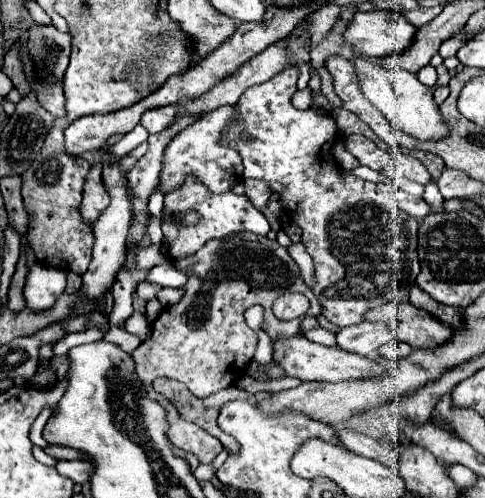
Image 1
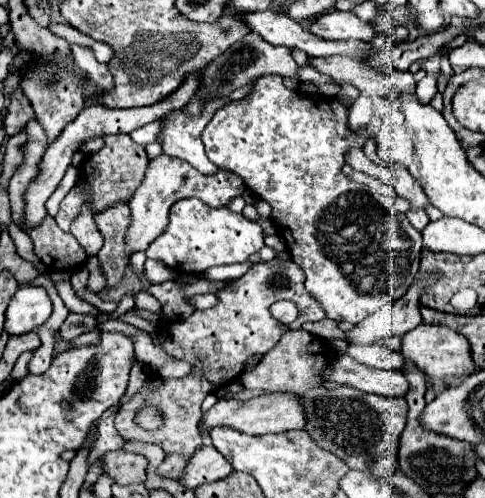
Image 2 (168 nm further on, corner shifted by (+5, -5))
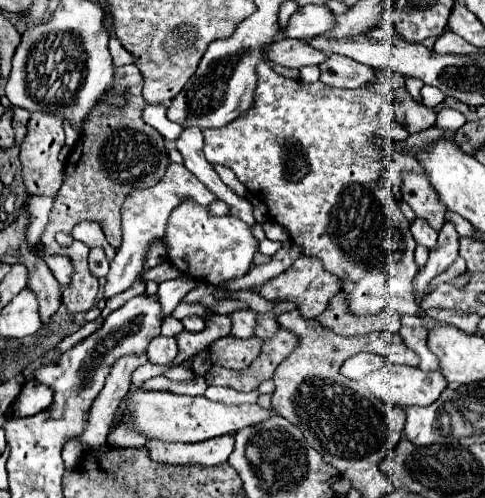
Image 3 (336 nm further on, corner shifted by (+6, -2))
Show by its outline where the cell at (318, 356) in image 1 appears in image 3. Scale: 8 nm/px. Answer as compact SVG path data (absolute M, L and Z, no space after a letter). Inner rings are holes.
M385 363L381 369L369 373L367 385L373 395L385 403L401 407L431 405L447 387L441 371L421 371L409 365Z

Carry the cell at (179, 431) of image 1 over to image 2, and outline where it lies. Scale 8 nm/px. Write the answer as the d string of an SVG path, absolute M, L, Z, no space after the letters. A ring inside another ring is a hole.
M258 262L254 264L242 278L232 280L224 290L218 292L220 304L216 304L210 310L196 310L190 318L178 320L168 324L168 336L164 344L160 344L162 350L166 350L170 356L186 360L194 366L192 374L182 380L166 380L162 388L148 390L142 388L128 404L124 404L116 416L116 430L126 440L140 440L158 444L168 456L166 460L156 468L156 474L162 478L176 480L188 458L202 446L202 436L198 432L198 420L202 416L202 400L212 394L218 386L232 382L242 370L244 360L252 354L266 354L272 350L278 342L278 338L284 334L282 324L276 322L268 308L270 304L278 300L290 300L298 306L298 318L290 324L290 328L300 328L304 322L316 322L322 320L326 314L310 294L306 294L304 288L304 270L296 262ZM144 406L154 406L162 414L162 426L156 430L146 430L134 422L136 412Z

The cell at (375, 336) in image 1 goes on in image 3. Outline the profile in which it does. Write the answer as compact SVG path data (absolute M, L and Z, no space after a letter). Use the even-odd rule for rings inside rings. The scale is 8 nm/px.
M445 223L439 231L437 247L433 247L429 253L429 261L425 263L425 267L419 269L417 277L413 279L415 299L421 297L421 293L437 275L441 275L453 265L453 261L457 259L457 249L459 249L459 235L451 223Z

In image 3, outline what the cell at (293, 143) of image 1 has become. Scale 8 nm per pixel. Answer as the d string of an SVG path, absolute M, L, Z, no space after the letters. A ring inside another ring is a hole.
M269 65L257 67L259 79L257 79L257 91L255 91L253 109L251 109L247 115L243 115L241 119L235 119L233 123L229 123L229 125L225 125L225 127L205 129L205 131L203 131L203 137L205 137L205 147L203 147L203 151L205 151L205 157L207 157L209 163L229 167L229 169L237 175L237 179L239 179L247 189L251 189L251 193L255 193L257 197L261 197L259 201L263 201L263 203L267 205L267 211L269 211L271 221L279 223L281 227L285 227L285 229L289 231L291 241L303 249L303 255L305 255L305 257L317 257L317 259L323 263L325 271L329 271L329 273L333 273L335 277L339 277L339 281L341 281L341 285L343 285L343 293L347 295L347 309L349 309L349 313L359 315L359 317L365 317L365 315L377 315L377 313L381 313L381 311L385 311L385 309L389 309L389 311L395 309L395 311L405 313L405 315L415 315L415 313L417 313L417 303L415 303L415 299L413 299L413 285L411 285L411 283L413 283L413 277L415 277L417 271L419 271L419 267L417 267L417 263L415 263L415 257L413 257L417 243L415 243L415 239L413 239L413 235L411 235L411 231L409 231L409 221L403 217L403 213L399 213L399 221L397 221L395 215L389 215L389 213L393 213L393 211L397 211L397 209L391 209L391 211L387 209L387 205L383 203L383 199L379 199L379 195L377 195L377 191L379 191L377 185L379 185L379 181L381 181L383 177L395 175L395 173L399 173L399 171L403 171L403 169L409 169L409 171L413 171L413 173L421 173L421 165L419 165L413 153L415 153L417 149L427 147L431 141L437 141L439 137L453 137L454 139L455 132L439 129L439 127L436 126L419 133L410 134L410 136L402 142L402 146L395 145L387 141L387 139L379 139L379 145L375 145L375 143L373 143L373 133L375 133L381 125L385 125L385 123L389 123L389 121L395 119L395 111L393 111L393 97L395 97L395 93L393 93L393 91L395 91L397 87L403 87L403 85L405 85L405 79L403 79L401 75L397 75L397 73L393 73L393 71L381 71L381 69L375 69L375 71L377 71L377 79L371 81L369 87L363 87L363 89L335 89L335 87L323 85L320 81L313 83L313 85L307 85L307 83L301 83L299 79L287 79L287 77L283 77L283 75L277 75Z

